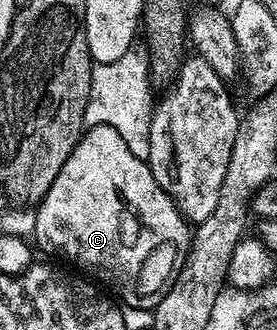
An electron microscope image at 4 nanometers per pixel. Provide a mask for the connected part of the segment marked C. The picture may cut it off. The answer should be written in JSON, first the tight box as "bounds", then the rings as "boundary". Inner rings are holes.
{"bounds":[34,126,192,310],"boundary":[[[111,126],[90,127],[84,131],[82,143],[73,146],[61,174],[53,178],[53,186],[34,209],[34,243],[37,248],[39,243],[43,252],[64,256],[68,265],[76,264],[71,266],[94,278],[104,289],[112,288],[107,290],[126,307],[154,310],[182,269],[192,229],[153,178],[147,161],[125,146],[117,130]],[[82,143],[95,147],[91,164],[82,160]]]}

